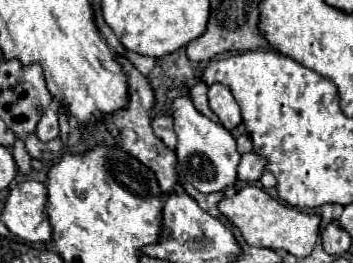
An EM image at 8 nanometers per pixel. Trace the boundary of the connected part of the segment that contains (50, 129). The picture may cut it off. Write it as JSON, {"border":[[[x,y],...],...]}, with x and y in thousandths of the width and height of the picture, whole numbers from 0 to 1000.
{"border":[[[144,407],[144,414],[133,414],[127,430],[122,430],[122,445],[116,445],[116,460],[110,460],[110,475],[105,475],[105,521],[116,529],[116,536],[144,536],[144,529],[156,529],[161,513],[167,513],[167,460],[161,460],[161,422]]]}

